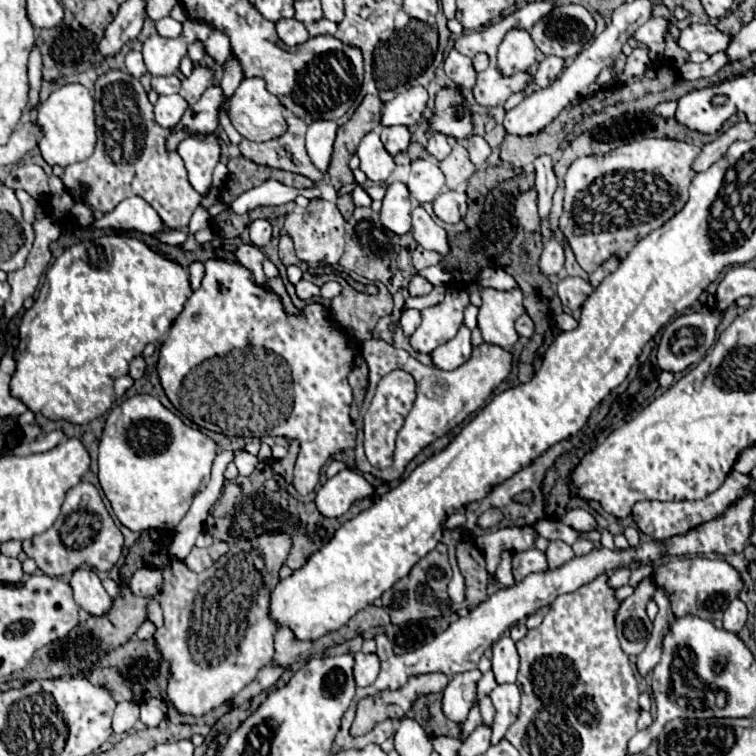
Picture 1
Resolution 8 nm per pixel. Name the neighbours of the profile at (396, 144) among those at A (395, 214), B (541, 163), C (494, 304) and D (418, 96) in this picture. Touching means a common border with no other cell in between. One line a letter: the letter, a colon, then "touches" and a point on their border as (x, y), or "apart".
A: apart
B: apart
C: apart
D: touches (396, 125)

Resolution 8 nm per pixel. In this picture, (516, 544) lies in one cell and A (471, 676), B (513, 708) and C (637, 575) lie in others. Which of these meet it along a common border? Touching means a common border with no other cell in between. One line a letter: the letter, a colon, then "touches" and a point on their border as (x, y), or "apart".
A: apart
B: apart
C: apart

